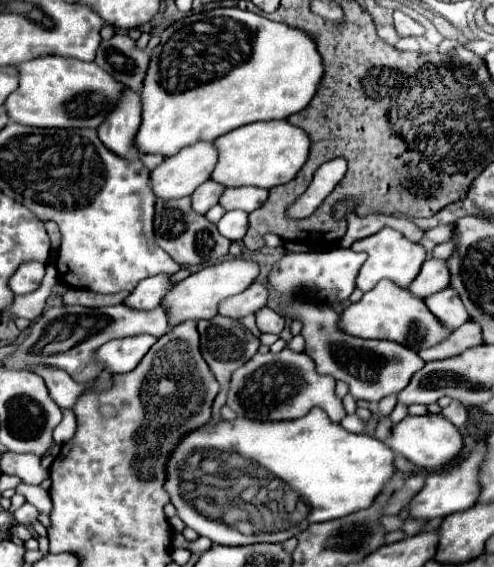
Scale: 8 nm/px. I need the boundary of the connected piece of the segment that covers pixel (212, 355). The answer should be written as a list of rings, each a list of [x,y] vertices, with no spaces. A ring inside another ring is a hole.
[[[219,314],[211,320],[199,320],[197,330],[201,334],[201,354],[203,354],[205,362],[209,364],[211,372],[215,374],[215,378],[221,386],[227,386],[231,372],[235,372],[235,368],[243,366],[259,350],[259,338],[257,336],[253,336],[249,330],[245,330],[241,326],[241,322],[219,316]]]

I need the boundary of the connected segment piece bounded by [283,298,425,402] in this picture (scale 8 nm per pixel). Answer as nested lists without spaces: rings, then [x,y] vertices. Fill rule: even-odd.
[[[293,300],[283,304],[289,316],[303,322],[301,336],[307,342],[305,352],[317,364],[317,372],[331,374],[335,380],[343,380],[349,386],[349,392],[357,400],[379,402],[389,394],[399,394],[411,380],[411,376],[425,366],[421,356],[399,342],[391,340],[361,340],[333,330],[333,322],[339,320],[339,314],[333,308],[319,308],[319,304],[307,304],[307,300]]]

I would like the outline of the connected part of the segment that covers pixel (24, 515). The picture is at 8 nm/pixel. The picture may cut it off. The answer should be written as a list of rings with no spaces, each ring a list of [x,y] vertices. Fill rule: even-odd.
[[[25,502],[25,504],[15,512],[15,518],[17,518],[19,524],[31,524],[33,520],[37,520],[37,514],[39,514],[39,510],[37,510],[33,504]]]

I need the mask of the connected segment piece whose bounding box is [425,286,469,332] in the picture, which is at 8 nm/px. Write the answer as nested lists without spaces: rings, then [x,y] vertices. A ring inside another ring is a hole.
[[[451,286],[445,288],[443,292],[437,292],[435,296],[429,296],[429,298],[425,300],[425,304],[427,304],[427,308],[431,310],[431,314],[433,314],[449,332],[457,330],[459,326],[463,326],[463,324],[469,320],[467,312],[465,312],[465,308],[463,308],[463,302],[459,300],[457,292],[455,292]]]

